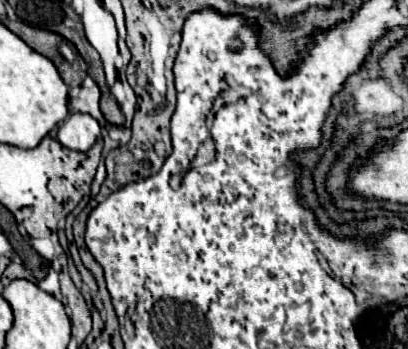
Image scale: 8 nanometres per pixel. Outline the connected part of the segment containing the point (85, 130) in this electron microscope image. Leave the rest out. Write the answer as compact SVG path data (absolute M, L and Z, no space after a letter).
M77 112L71 114L67 120L63 120L63 124L57 130L57 140L65 148L87 152L99 138L99 134L101 134L99 122L93 116Z

